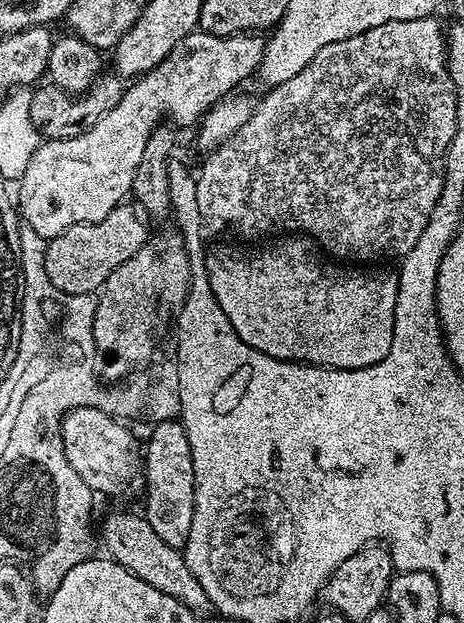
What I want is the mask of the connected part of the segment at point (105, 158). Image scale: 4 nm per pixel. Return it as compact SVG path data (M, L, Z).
M203 31L186 35L186 39L182 39L182 43L178 43L174 51L170 51L170 55L166 55L166 59L158 63L158 67L154 67L143 77L135 78L125 88L122 99L118 99L118 107L102 115L102 119L98 119L94 127L77 137L40 143L27 164L25 173L18 180L18 213L23 224L33 228L38 235L51 239L72 225L106 219L106 215L110 215L110 211L114 211L131 194L134 170L142 159L142 151L146 151L146 139L150 139L152 132L163 121L176 127L195 126L223 97L239 90L236 88L247 77L251 78L255 74L262 63L265 42L265 38L255 32L236 33L232 37L219 37Z

